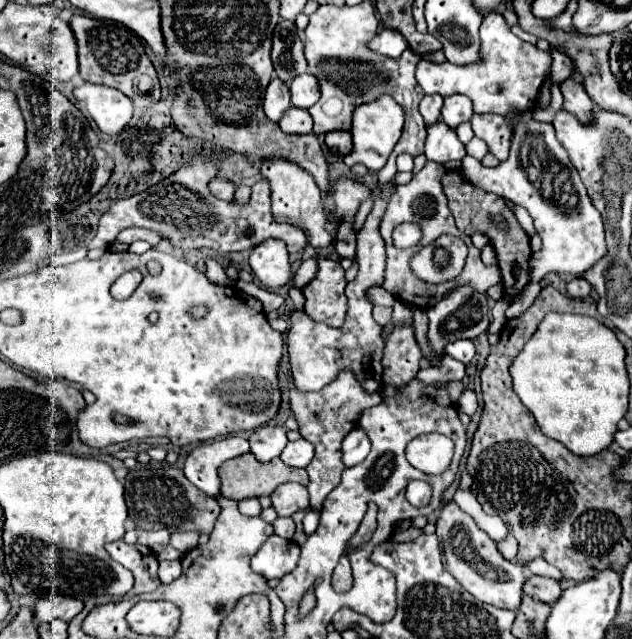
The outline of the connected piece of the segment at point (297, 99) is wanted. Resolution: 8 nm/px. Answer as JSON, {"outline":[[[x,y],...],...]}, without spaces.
{"outline":[[[303,73],[291,83],[291,103],[301,109],[309,109],[319,99],[319,83],[313,75]]]}

